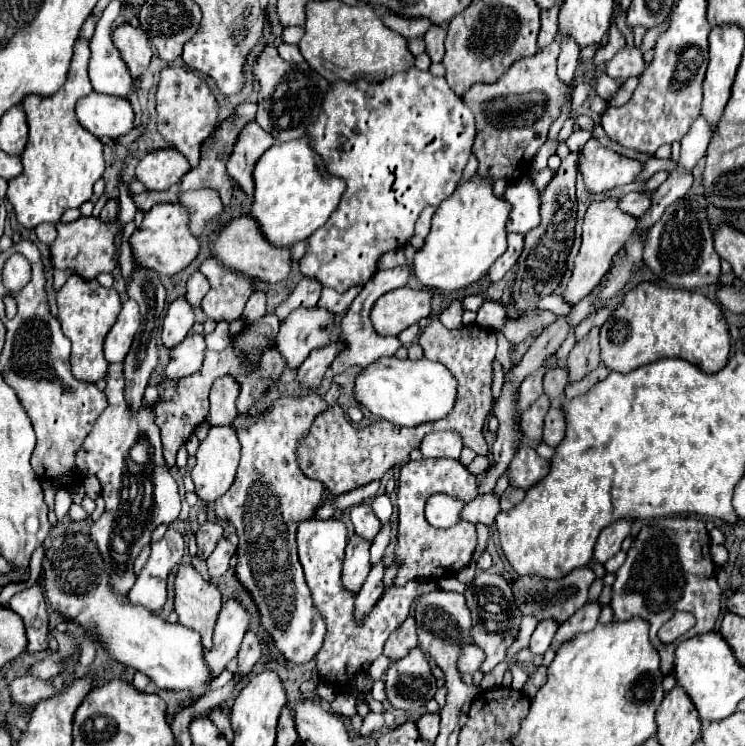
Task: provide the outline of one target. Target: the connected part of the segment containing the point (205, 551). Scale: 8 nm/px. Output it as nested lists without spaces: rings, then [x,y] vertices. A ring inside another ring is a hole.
[[[205,521],[205,523],[197,529],[195,537],[197,537],[197,547],[199,547],[197,555],[199,555],[201,559],[207,559],[209,553],[215,549],[217,541],[223,537],[223,527],[221,527],[219,521]]]

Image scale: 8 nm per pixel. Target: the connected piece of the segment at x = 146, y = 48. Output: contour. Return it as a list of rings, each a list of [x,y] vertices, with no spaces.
[[[125,23],[113,31],[113,43],[121,51],[121,57],[127,63],[131,75],[133,77],[143,75],[153,57],[147,35],[139,27]]]

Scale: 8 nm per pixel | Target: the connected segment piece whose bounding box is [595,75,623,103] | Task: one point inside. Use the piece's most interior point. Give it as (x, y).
(606, 88)

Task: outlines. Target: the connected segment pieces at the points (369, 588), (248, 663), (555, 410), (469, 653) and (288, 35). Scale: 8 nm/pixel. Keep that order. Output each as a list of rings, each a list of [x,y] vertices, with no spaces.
[[[379,561],[375,565],[371,565],[371,571],[365,579],[365,585],[361,587],[361,593],[357,593],[357,619],[363,617],[365,613],[369,613],[369,609],[375,605],[375,601],[381,597],[383,593],[383,573],[385,573],[385,563]]]
[[[247,631],[245,637],[243,637],[243,643],[241,643],[241,649],[239,649],[239,671],[235,673],[235,677],[239,675],[247,675],[253,665],[259,661],[261,657],[261,641],[259,641],[259,635],[255,631]]]
[[[551,407],[547,417],[545,417],[545,429],[543,429],[543,443],[557,447],[563,437],[565,437],[567,421],[565,421],[565,411],[561,407]]]
[[[467,645],[467,647],[461,649],[461,657],[457,661],[457,667],[459,667],[461,673],[471,673],[473,675],[475,671],[481,669],[483,661],[485,661],[485,653],[481,653],[481,647]]]
[[[285,27],[285,31],[283,31],[283,41],[297,45],[297,43],[301,41],[303,33],[305,33],[303,27]]]

